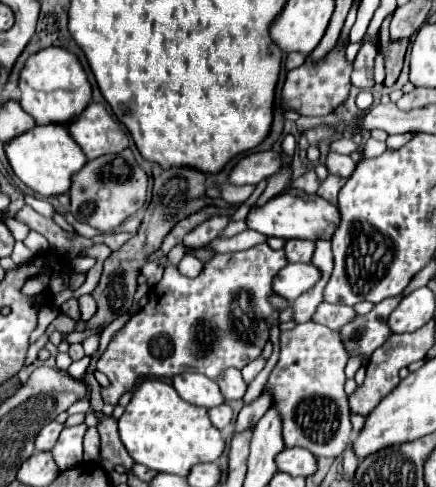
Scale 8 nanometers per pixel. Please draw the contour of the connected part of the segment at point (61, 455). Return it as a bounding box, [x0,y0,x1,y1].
[51,424,87,470]

